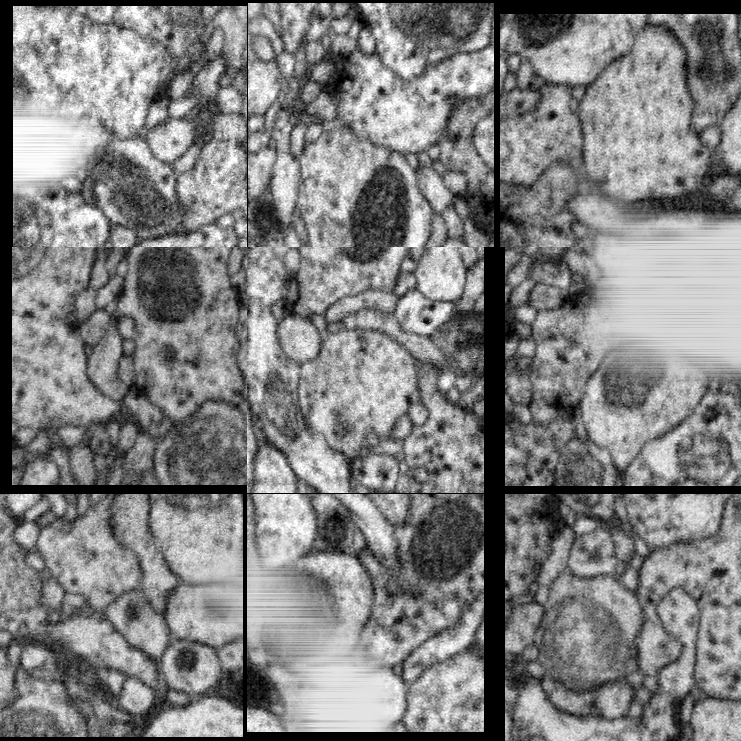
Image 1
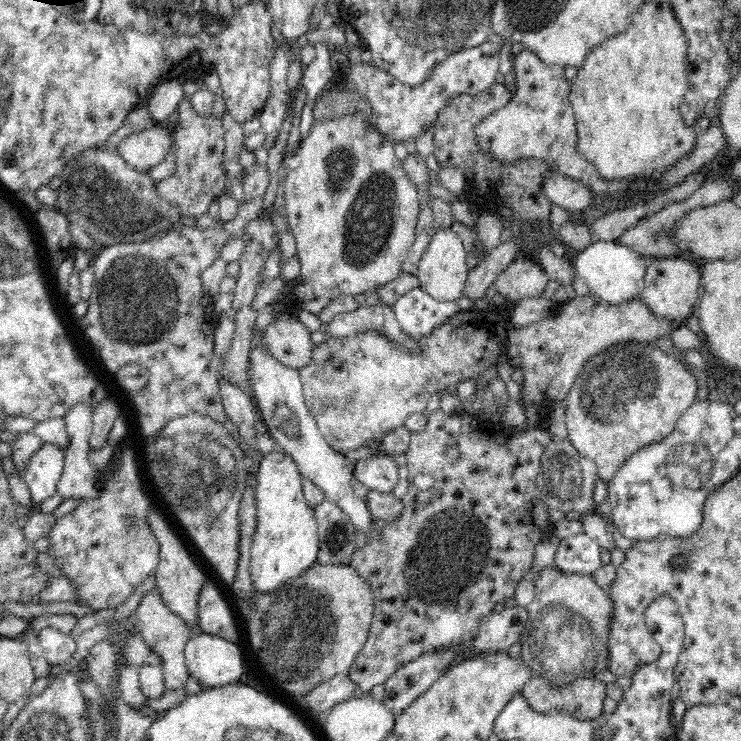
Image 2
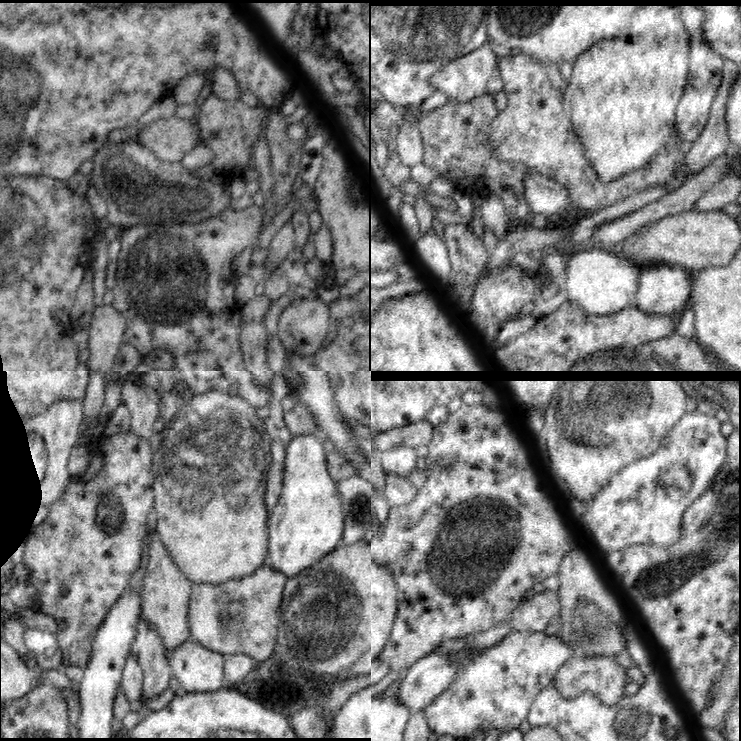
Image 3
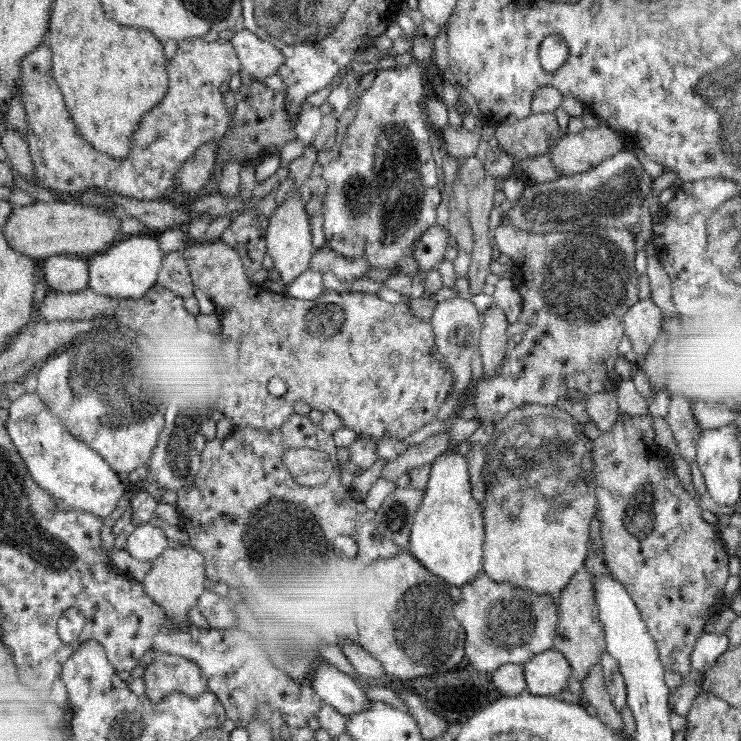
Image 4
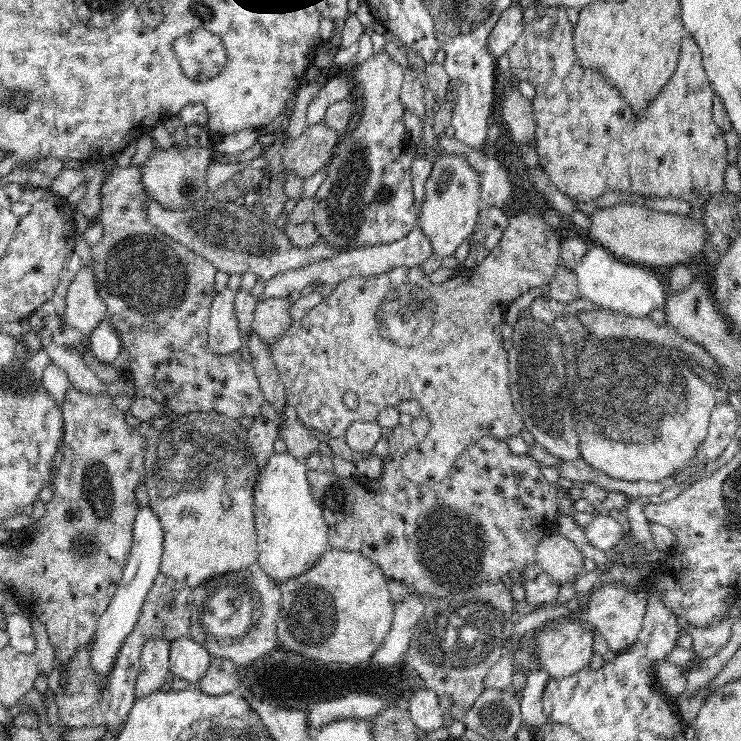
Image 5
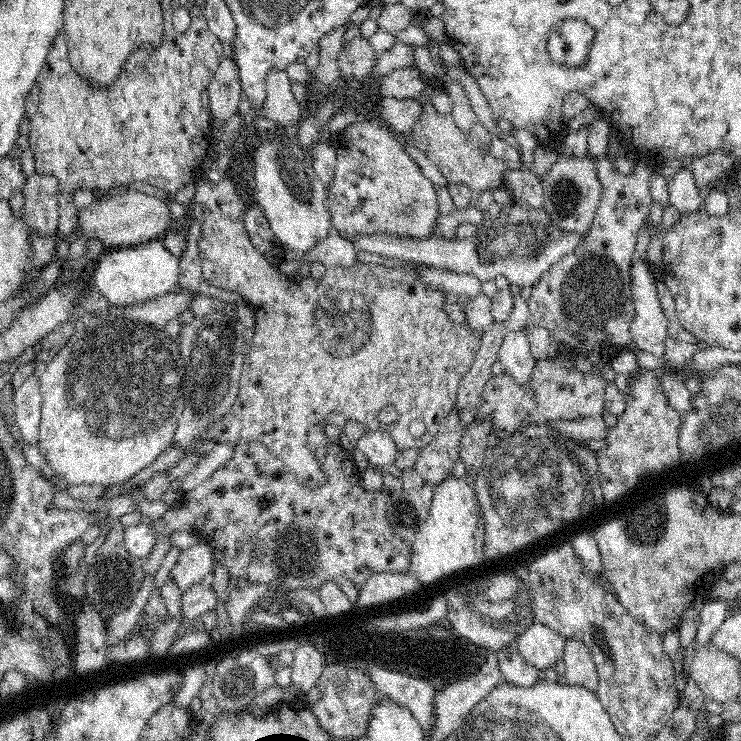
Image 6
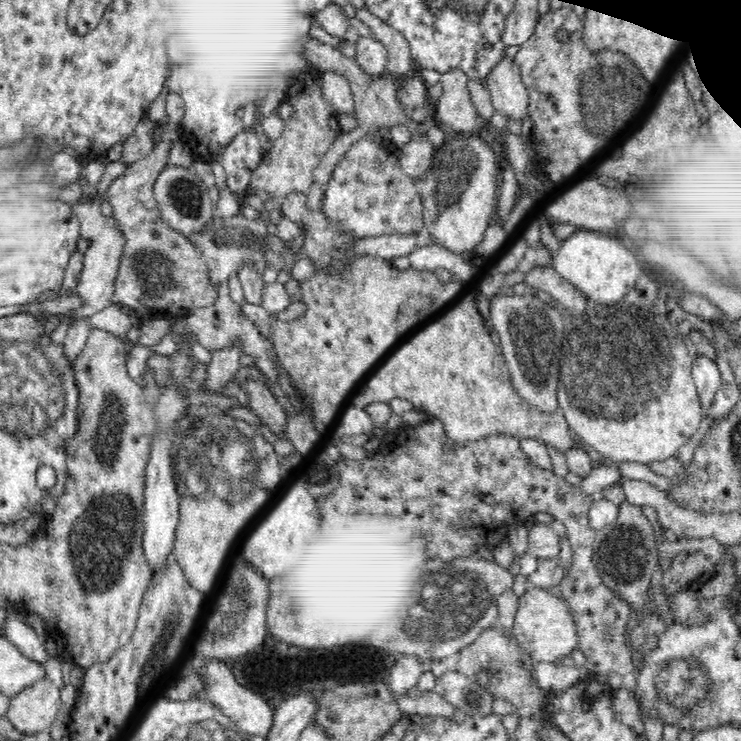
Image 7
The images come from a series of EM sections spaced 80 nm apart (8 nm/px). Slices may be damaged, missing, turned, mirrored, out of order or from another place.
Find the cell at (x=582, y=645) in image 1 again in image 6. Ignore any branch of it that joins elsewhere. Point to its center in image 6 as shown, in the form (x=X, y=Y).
(x=194, y=563)

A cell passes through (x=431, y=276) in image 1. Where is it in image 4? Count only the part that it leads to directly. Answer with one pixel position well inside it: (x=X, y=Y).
(x=287, y=240)

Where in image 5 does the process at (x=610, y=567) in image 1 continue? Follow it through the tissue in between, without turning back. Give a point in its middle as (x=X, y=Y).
(x=605, y=533)

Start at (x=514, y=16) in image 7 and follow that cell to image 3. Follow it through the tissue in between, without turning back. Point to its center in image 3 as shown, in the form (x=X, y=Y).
(x=465, y=79)

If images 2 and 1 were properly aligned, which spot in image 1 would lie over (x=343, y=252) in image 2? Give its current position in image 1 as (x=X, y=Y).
(x=356, y=246)

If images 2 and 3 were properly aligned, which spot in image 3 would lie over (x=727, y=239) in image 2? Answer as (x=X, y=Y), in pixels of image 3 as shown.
(x=722, y=247)

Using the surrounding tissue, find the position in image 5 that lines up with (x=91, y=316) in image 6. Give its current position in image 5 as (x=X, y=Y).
(x=666, y=334)

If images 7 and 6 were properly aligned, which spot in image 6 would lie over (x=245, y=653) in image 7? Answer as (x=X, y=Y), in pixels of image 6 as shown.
(x=467, y=636)

